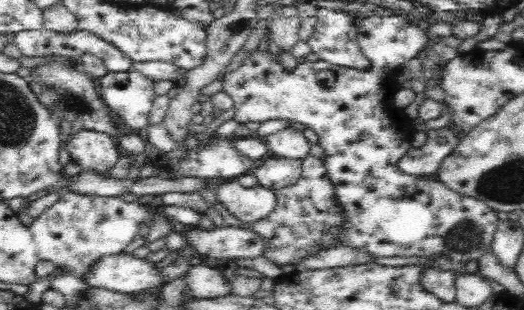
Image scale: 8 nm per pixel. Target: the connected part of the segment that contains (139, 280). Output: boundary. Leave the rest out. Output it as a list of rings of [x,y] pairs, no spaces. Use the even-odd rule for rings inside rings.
[[[131,253],[106,255],[92,265],[86,273],[85,280],[90,287],[100,287],[123,294],[135,294],[149,288],[161,289],[167,283],[161,279],[160,269],[155,268],[154,264],[145,258],[134,257]]]

